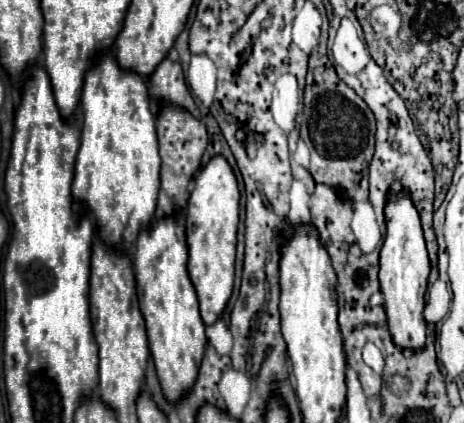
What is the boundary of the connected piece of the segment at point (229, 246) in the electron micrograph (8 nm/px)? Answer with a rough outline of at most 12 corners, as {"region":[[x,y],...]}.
{"region":[[218,154],[186,210],[188,274],[214,324],[234,288],[240,188]]}

